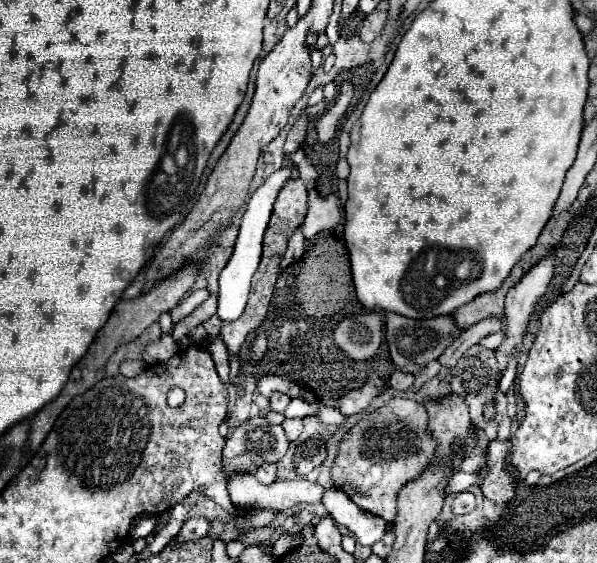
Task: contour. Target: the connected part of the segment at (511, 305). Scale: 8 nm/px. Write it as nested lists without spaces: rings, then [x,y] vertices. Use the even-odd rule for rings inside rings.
[[[550,249],[548,255],[540,259],[540,263],[532,265],[530,271],[524,273],[524,277],[506,295],[506,341],[496,349],[500,373],[506,367],[508,355],[522,345],[530,313],[534,311],[536,301],[546,293],[546,287],[554,275],[554,253],[556,249]]]

